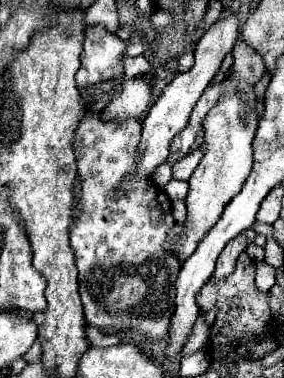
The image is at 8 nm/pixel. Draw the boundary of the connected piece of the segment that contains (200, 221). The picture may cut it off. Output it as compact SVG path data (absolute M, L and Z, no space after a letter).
M252 86L236 94L224 94L218 104L204 118L204 158L190 178L190 190L184 200L186 204L186 222L180 238L174 242L172 254L184 262L196 246L202 242L206 232L218 222L226 204L240 192L244 176L252 168L252 140L258 128L258 116L254 112L254 92Z

